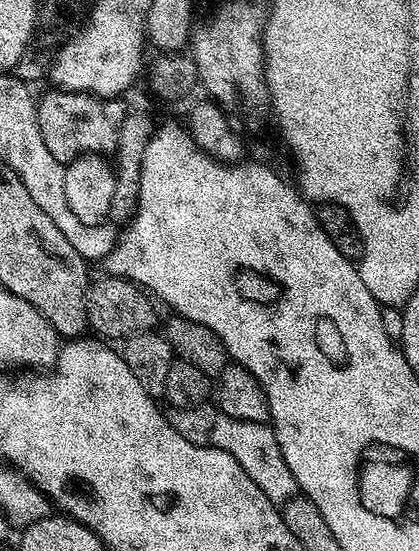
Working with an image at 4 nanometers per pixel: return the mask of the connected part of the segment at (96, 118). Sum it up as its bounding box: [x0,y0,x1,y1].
[38,89,128,163]

